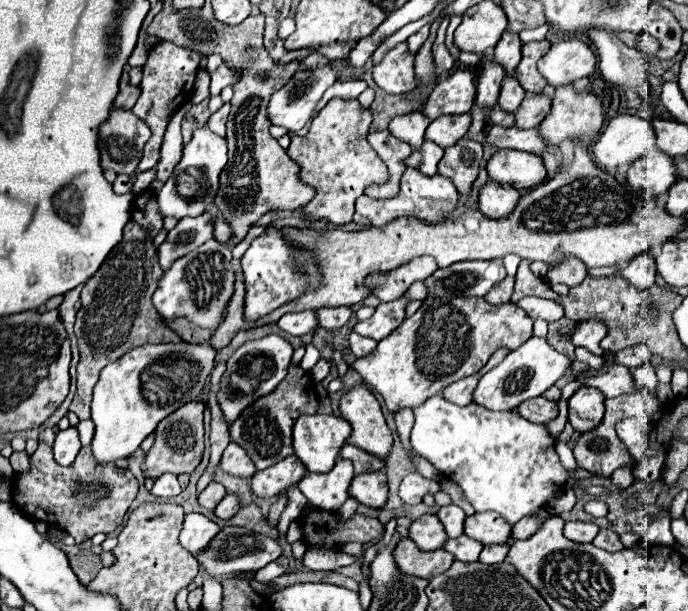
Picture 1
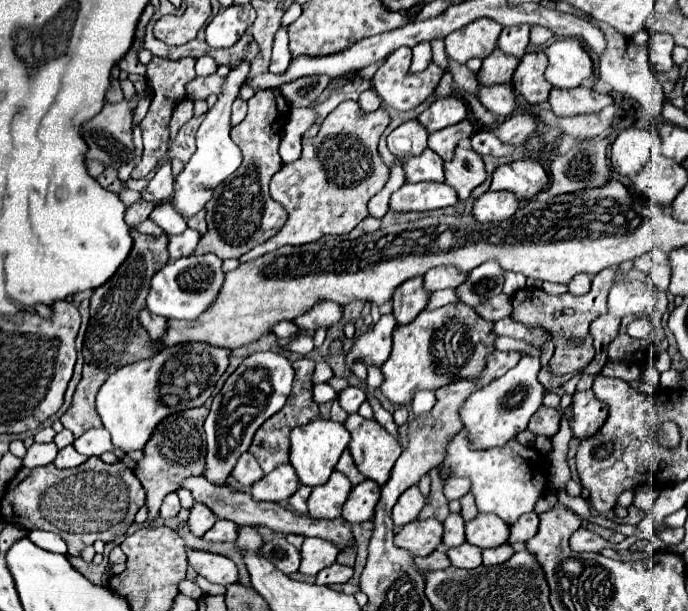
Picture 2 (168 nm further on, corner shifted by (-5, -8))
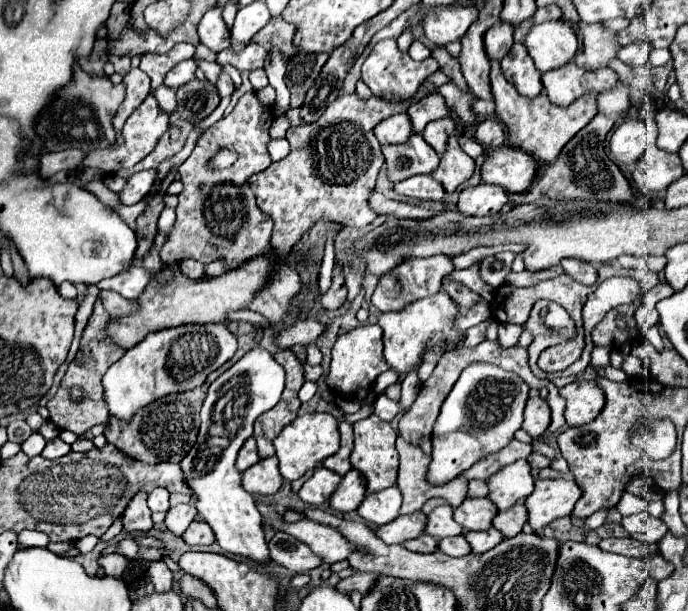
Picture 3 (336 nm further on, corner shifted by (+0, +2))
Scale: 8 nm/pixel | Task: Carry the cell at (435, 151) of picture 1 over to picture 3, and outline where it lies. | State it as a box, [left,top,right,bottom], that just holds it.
[382,134,440,182]

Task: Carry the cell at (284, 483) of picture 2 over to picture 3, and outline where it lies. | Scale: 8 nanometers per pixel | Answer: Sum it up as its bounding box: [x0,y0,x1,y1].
[242,456,282,494]

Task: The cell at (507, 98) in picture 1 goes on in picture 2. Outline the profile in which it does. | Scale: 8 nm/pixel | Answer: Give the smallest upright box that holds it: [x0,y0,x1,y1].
[477,84,517,118]

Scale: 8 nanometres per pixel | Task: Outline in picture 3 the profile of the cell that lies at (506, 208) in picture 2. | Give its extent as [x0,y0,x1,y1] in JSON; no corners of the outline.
[458,184,508,216]

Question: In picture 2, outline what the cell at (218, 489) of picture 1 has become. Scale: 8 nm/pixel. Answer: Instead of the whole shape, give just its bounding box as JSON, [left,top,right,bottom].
[187,504,217,536]

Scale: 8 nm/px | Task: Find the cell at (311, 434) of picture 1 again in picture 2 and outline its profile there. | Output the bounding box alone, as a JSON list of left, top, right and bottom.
[289,418,351,486]

